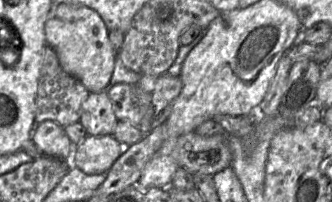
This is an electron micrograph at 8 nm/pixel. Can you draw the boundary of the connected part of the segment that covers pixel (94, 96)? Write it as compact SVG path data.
M106 91L89 93L82 104L79 123L86 135L113 135L118 119Z

